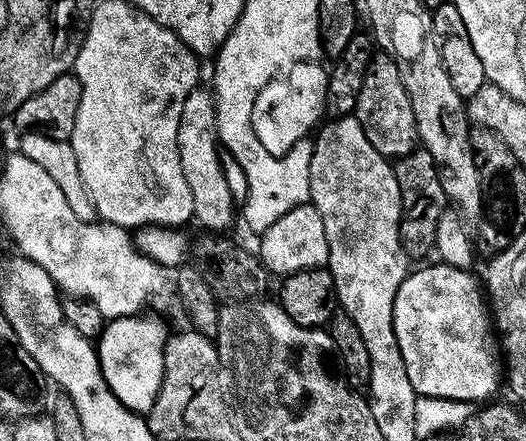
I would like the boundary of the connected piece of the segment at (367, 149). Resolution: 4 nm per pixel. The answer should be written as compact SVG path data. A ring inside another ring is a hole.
M355 115L328 121L313 139L309 195L324 217L326 235L333 244L338 306L349 313L361 337L365 329L394 327L396 295L411 272L411 259L401 241L402 189L396 168L367 139Z

